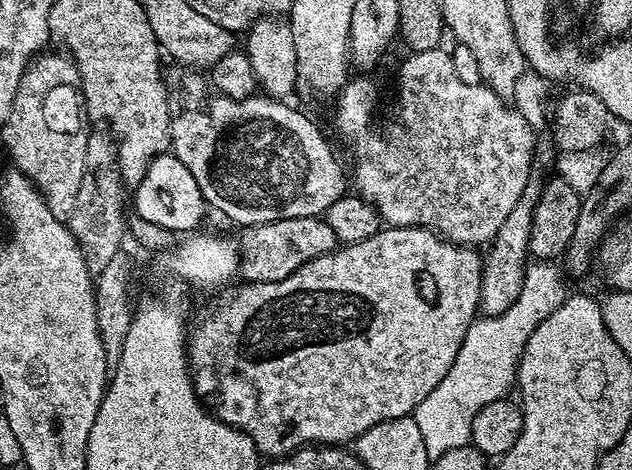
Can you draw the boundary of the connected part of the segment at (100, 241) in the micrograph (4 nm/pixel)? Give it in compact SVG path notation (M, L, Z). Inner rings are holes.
M91 131L87 155L84 156L84 177L80 180L79 195L66 223L82 248L90 272L96 276L121 253L124 238L122 190L124 183L118 168L117 141L107 131Z

